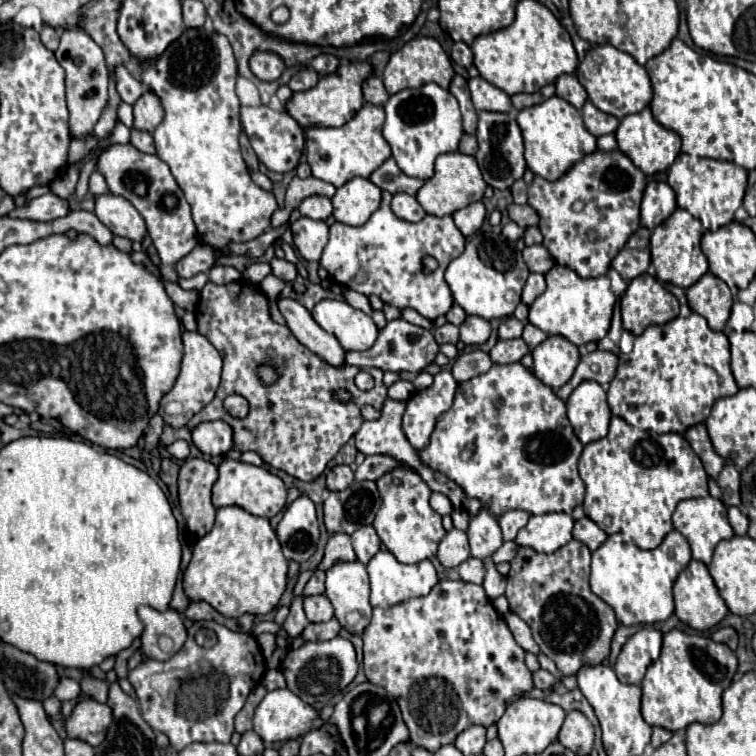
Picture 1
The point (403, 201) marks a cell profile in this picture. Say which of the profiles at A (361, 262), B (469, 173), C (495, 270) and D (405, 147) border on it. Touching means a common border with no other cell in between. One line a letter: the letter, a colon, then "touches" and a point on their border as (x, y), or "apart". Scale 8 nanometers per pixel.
A: touches (400, 217)
B: touches (421, 205)
C: apart
D: apart

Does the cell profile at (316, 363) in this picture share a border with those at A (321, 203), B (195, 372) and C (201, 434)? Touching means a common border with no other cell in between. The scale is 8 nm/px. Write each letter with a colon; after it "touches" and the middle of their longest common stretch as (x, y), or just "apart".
A: apart
B: touches (220, 373)
C: touches (213, 421)

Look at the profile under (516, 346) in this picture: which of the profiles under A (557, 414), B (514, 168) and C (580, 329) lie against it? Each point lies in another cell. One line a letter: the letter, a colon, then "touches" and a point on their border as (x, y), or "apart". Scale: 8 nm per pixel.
A: touches (505, 363)
B: apart
C: apart

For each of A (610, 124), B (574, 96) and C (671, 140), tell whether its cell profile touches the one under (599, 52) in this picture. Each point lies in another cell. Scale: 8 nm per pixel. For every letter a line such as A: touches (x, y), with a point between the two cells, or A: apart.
A: touches (603, 111)
B: touches (582, 86)
C: touches (633, 113)

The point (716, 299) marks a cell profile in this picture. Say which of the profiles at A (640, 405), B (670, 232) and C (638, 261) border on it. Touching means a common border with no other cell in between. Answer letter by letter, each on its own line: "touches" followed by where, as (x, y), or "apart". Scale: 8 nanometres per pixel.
A: touches (707, 322)
B: touches (697, 280)
C: apart

